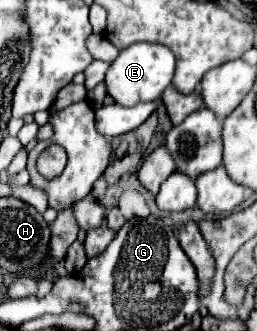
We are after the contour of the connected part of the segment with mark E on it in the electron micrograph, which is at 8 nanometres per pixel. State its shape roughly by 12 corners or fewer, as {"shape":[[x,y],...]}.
{"shape":[[136,42],[106,72],[122,106],[152,102],[172,84],[176,56]]}

